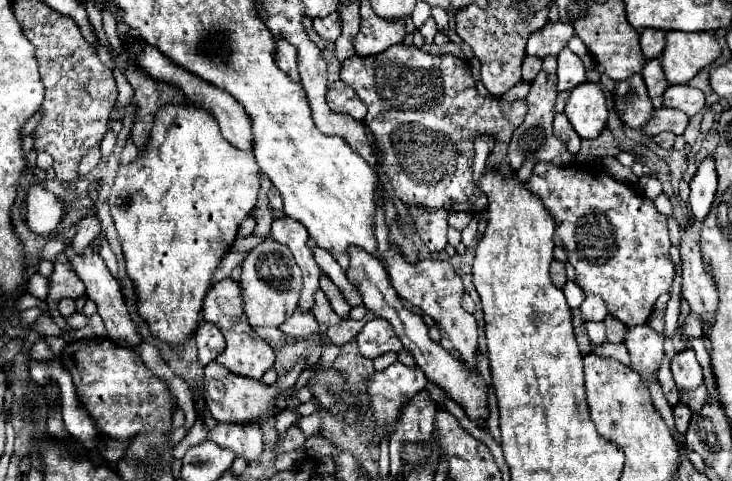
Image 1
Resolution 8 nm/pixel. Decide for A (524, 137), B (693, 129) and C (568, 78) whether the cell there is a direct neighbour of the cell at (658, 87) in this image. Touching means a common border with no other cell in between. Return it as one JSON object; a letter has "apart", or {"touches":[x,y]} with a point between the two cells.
{"A":"apart","B":"apart","C":"apart"}

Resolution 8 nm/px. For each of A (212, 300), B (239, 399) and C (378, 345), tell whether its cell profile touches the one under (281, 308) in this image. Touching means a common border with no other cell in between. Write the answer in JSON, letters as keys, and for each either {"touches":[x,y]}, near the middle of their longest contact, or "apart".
{"A":{"touches":[242,305]},"B":"apart","C":"apart"}

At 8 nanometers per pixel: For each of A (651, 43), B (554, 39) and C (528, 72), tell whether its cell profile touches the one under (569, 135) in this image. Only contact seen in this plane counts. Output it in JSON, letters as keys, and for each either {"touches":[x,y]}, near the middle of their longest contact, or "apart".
{"A":"apart","B":"apart","C":"apart"}

